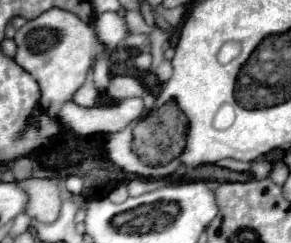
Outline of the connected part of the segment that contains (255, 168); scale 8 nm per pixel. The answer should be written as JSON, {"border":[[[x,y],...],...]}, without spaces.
{"border":[[[266,156],[252,160],[252,162],[250,162],[250,168],[248,168],[248,172],[252,174],[254,180],[262,180],[262,178],[266,178],[266,176],[270,174],[270,170],[272,170],[272,162],[270,162]]]}

